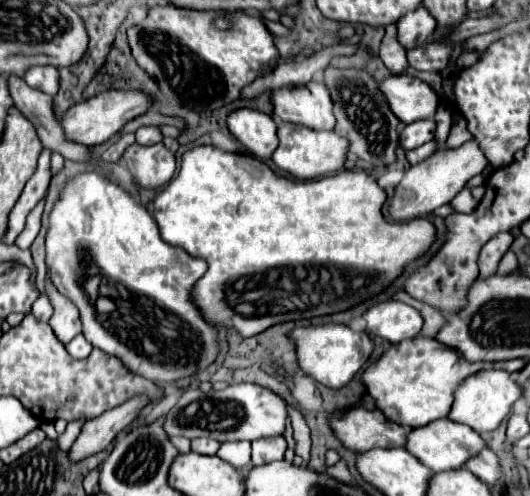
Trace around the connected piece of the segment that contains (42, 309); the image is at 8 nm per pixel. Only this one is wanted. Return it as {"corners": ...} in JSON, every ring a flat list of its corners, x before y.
{"corners":[[40,294,38,300,36,300,34,306,32,306,32,314,34,314,38,320,48,322,48,320,52,318,52,312,54,312,54,308,52,308,48,296,46,296,46,294]]}

